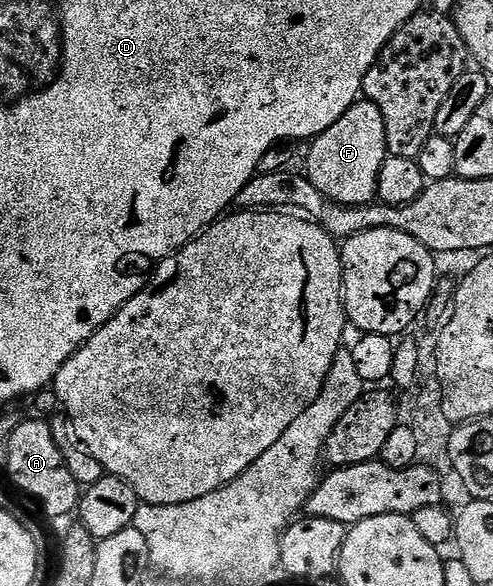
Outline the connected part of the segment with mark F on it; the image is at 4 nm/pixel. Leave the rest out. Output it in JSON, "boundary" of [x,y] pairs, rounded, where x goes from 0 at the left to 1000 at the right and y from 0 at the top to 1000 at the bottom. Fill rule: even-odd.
{"boundary":[[[748,172],[716,176],[706,193],[698,193],[682,213],[643,230],[627,251],[617,297],[659,340],[708,353],[761,345],[771,288],[787,263],[779,200],[763,177]]]}

